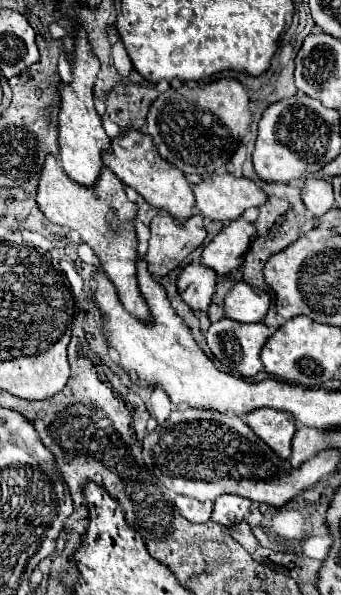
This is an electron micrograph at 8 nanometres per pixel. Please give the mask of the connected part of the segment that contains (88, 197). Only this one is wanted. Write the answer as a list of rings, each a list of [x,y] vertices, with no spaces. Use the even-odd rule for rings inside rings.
[[[47,154],[43,162],[43,170],[37,180],[35,200],[49,222],[77,230],[81,240],[93,248],[93,252],[101,260],[101,268],[105,270],[109,280],[115,284],[119,292],[119,300],[123,302],[125,310],[141,320],[149,318],[149,308],[139,294],[137,278],[135,278],[137,236],[135,236],[133,218],[137,214],[137,206],[127,200],[123,182],[119,182],[119,178],[115,178],[115,174],[107,170],[107,166],[103,166],[99,178],[95,180],[95,186],[91,188],[79,186],[75,180],[65,176],[59,160],[53,154]]]

